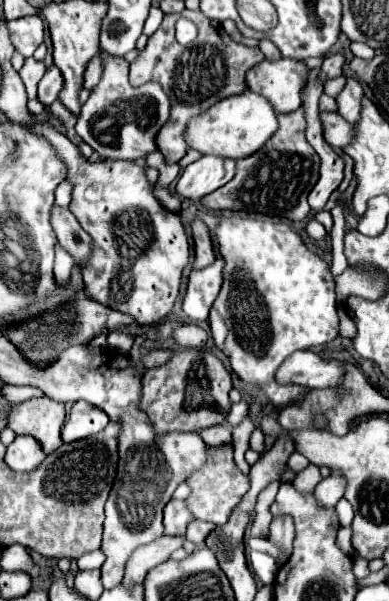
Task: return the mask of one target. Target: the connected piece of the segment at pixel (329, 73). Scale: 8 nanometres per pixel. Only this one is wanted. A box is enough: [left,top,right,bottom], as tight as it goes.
[320,53,344,85]

